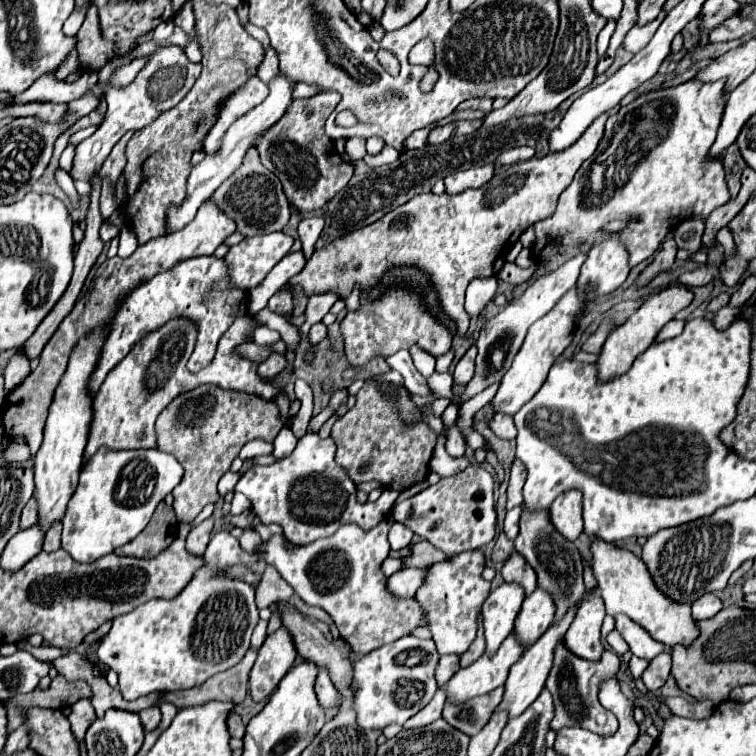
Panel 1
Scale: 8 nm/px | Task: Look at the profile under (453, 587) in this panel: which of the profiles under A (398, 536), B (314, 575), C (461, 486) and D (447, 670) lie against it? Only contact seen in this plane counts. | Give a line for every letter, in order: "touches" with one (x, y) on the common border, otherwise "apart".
A: apart
B: touches (422, 609)
C: touches (465, 551)
D: touches (450, 653)

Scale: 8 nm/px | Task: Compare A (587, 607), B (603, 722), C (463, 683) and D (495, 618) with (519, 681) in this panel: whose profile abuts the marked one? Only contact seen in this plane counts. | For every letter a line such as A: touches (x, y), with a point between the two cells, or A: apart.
A: touches (572, 622)
B: touches (552, 664)
C: touches (513, 664)
D: apart

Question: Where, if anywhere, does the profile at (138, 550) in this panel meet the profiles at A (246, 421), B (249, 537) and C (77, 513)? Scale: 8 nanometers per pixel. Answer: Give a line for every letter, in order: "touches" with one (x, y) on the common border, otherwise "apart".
A: touches (174, 515)
B: apart
C: touches (141, 531)

